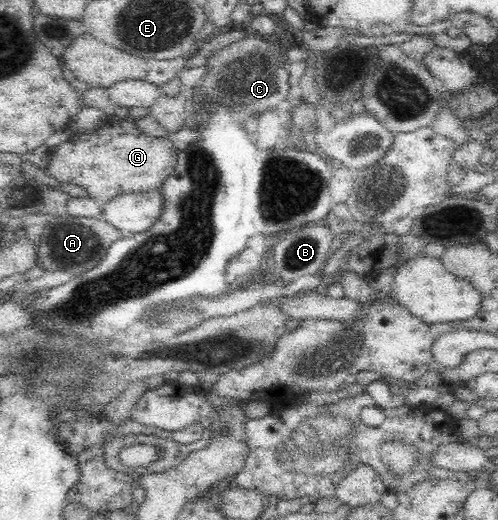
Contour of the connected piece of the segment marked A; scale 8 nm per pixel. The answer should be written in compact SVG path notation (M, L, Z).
M67 214L49 217L39 236L39 241L36 242L35 263L41 266L44 271L65 270L66 272L78 274L78 272L86 270L84 266L88 266L88 264L94 266L94 264L100 262L102 257L106 256L108 246L125 235L103 218L100 220L73 217Z

